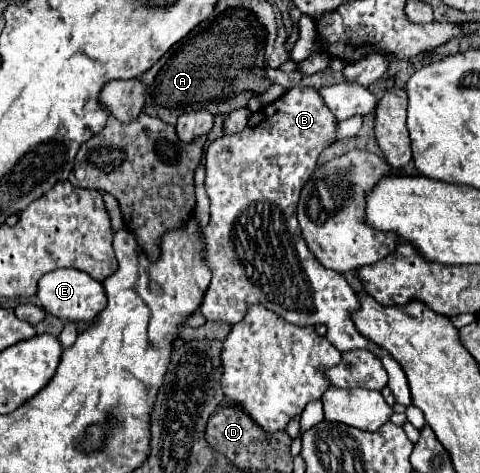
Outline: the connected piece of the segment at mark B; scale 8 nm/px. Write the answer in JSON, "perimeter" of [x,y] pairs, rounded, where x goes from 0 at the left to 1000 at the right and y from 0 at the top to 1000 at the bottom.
{"perimeter":[[[606,186],[569,220],[523,241],[515,266],[502,279],[460,288],[431,309],[427,402],[440,423],[440,465],[427,478],[423,495],[431,507],[431,558],[444,571],[444,588],[427,617],[419,664],[444,681],[494,685],[515,668],[519,647],[540,643],[615,689],[673,685],[681,689],[685,723],[706,744],[765,736],[781,753],[790,753],[810,791],[810,820],[823,846],[840,858],[856,858],[856,829],[835,774],[806,744],[798,744],[777,723],[756,715],[731,681],[731,664],[748,651],[740,617],[731,617],[731,605],[723,600],[715,579],[685,575],[681,567],[669,567],[660,550],[652,550],[652,533],[644,533],[644,520],[635,516],[627,482],[619,474],[615,448],[627,397],[652,368],[669,321],[698,300],[702,300],[702,249],[673,220],[660,190]]]}

